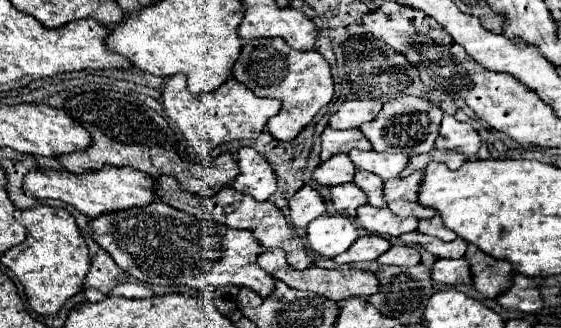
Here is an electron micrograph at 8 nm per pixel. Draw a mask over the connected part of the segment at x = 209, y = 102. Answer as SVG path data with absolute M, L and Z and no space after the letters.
M175 74L165 82L161 92L161 104L165 108L165 114L179 126L187 144L193 146L195 150L201 148L201 144L209 144L211 150L231 140L243 140L243 138L255 140L263 132L267 120L275 116L281 108L279 100L259 98L235 78L229 78L213 92L193 96L187 90L187 78L183 74Z

